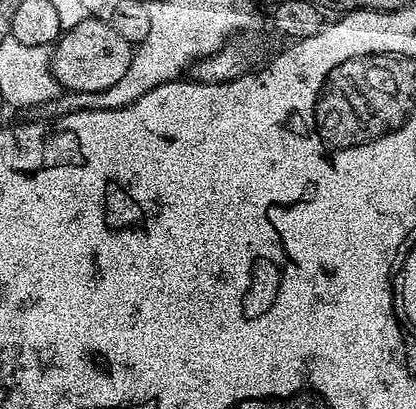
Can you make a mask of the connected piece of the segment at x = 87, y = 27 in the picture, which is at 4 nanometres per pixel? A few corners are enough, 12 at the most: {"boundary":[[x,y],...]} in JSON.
{"boundary":[[81,19],[52,45],[69,92],[105,92],[135,48],[104,19]]}

